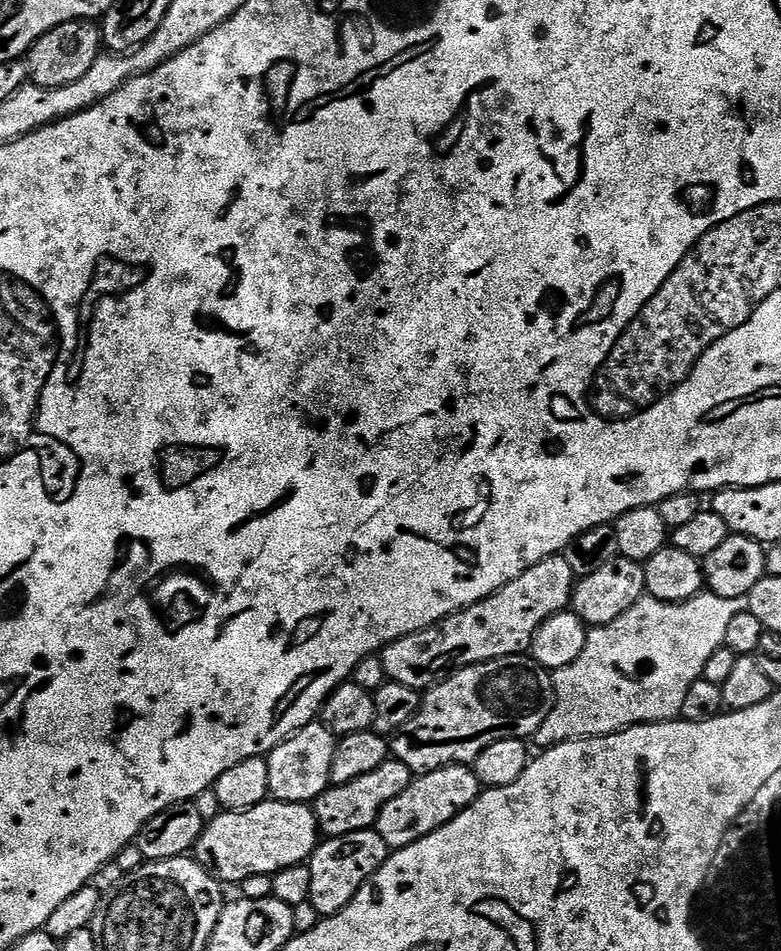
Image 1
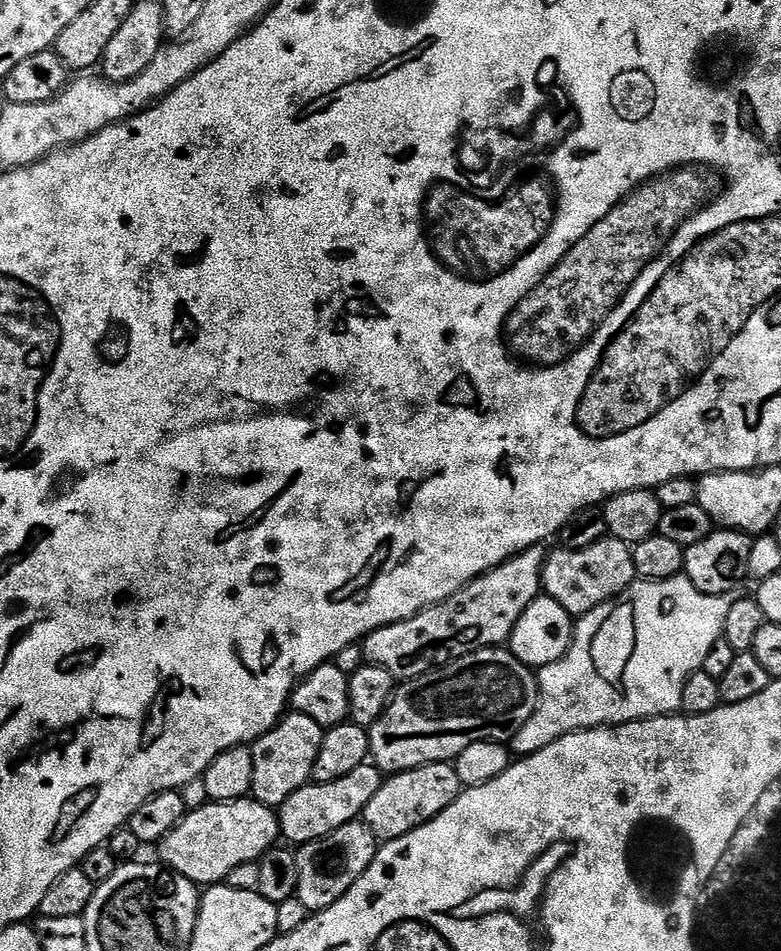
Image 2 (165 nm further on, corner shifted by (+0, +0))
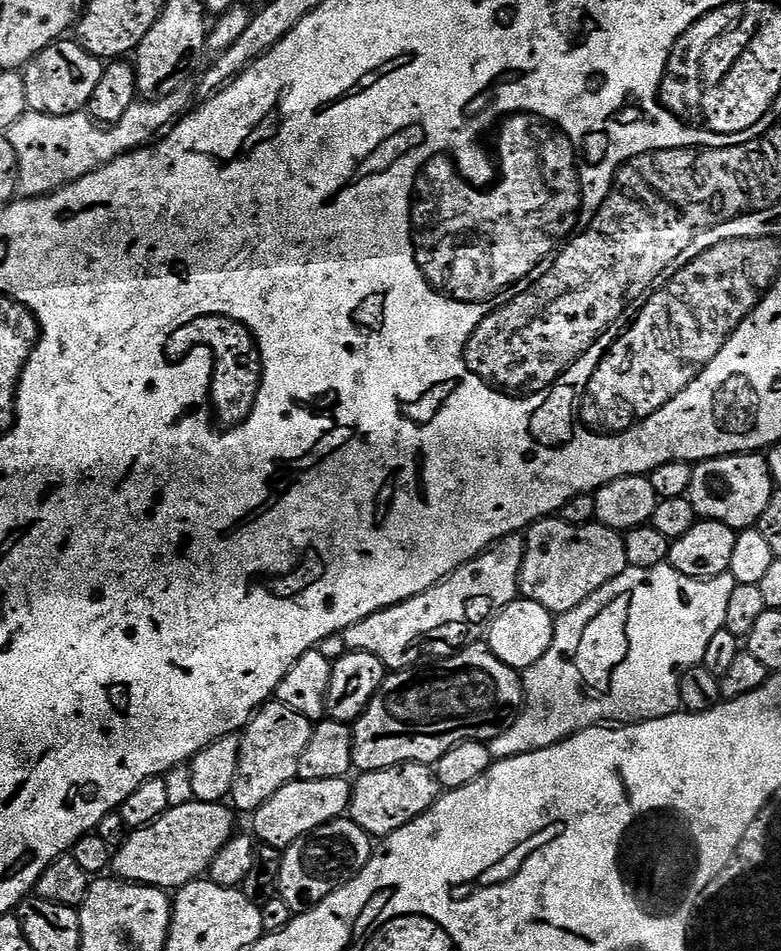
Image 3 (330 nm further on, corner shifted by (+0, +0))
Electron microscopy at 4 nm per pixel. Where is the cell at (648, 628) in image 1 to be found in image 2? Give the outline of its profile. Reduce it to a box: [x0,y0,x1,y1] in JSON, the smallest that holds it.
[510,574,737,758]

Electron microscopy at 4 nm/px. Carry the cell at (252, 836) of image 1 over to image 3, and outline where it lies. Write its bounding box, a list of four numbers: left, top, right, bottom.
[111,799,237,890]

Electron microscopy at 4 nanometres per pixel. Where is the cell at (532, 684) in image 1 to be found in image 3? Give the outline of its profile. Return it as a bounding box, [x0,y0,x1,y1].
[352,642,524,773]

